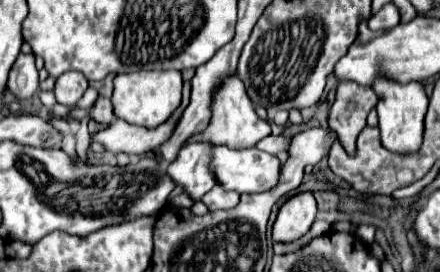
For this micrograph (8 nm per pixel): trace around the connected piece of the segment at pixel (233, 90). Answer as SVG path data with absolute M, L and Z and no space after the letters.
M230 75L224 77L224 81L220 81L220 85L216 87L216 93L212 95L212 105L210 105L212 117L208 127L198 133L196 137L192 137L192 141L200 141L200 143L212 143L212 145L228 145L232 149L248 149L254 147L262 137L270 135L270 123L262 121L256 111L252 101L246 95L244 83L240 81L238 75Z

